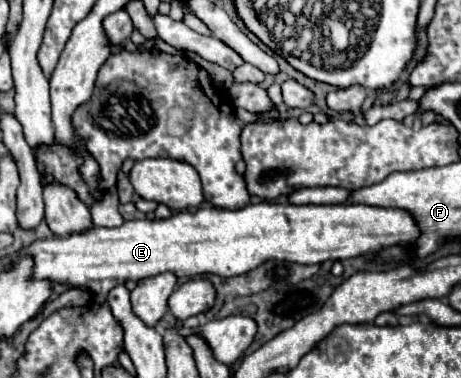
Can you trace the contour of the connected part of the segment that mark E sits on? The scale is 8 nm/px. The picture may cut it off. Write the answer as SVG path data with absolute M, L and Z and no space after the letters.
M259 203L247 205L239 211L201 207L195 213L177 213L169 219L131 219L121 227L91 227L83 233L71 233L67 237L37 239L29 247L21 249L21 255L33 259L33 279L47 279L51 283L61 283L67 287L81 287L91 291L93 301L103 303L109 291L129 279L139 281L165 271L177 277L197 277L197 275L221 275L235 277L257 269L263 261L279 259L289 263L313 265L323 261L341 261L349 257L379 253L389 245L407 245L419 237L419 227L415 225L411 213L401 209L383 209L369 205L287 205L287 203Z

